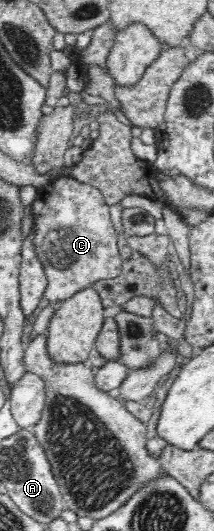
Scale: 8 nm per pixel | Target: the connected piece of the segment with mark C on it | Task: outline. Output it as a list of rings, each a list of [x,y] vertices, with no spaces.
[[[75,179],[56,181],[53,185],[38,190],[38,197],[32,204],[33,222],[37,224],[36,246],[49,283],[44,296],[51,302],[65,301],[78,291],[89,288],[97,281],[115,282],[122,273],[118,231],[113,228],[109,206],[101,190],[85,186]]]

